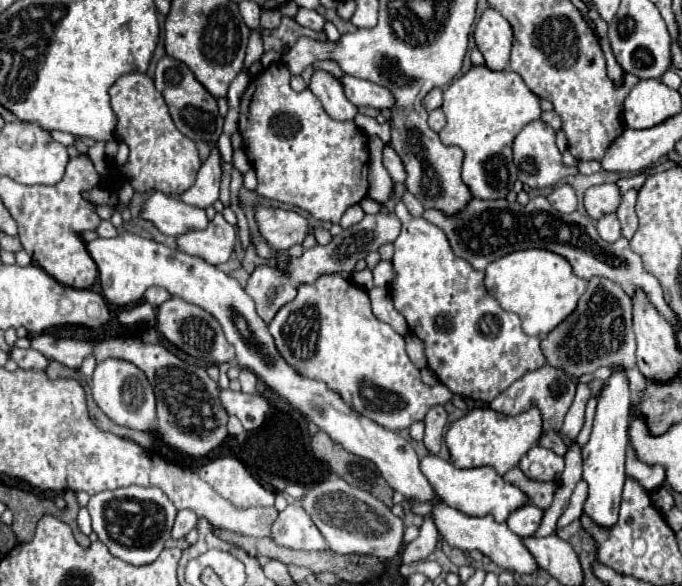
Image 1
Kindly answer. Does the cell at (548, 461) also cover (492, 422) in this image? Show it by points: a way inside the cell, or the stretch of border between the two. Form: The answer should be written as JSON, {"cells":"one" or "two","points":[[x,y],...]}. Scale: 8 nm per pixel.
{"cells":"two","points":[[518,466],[525,453],[528,453],[529,449],[537,445]]}

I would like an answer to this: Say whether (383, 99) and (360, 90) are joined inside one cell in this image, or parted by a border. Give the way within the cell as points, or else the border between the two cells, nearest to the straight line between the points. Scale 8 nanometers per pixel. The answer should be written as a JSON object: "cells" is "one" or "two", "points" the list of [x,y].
{"cells":"one","points":[[371,96]]}

